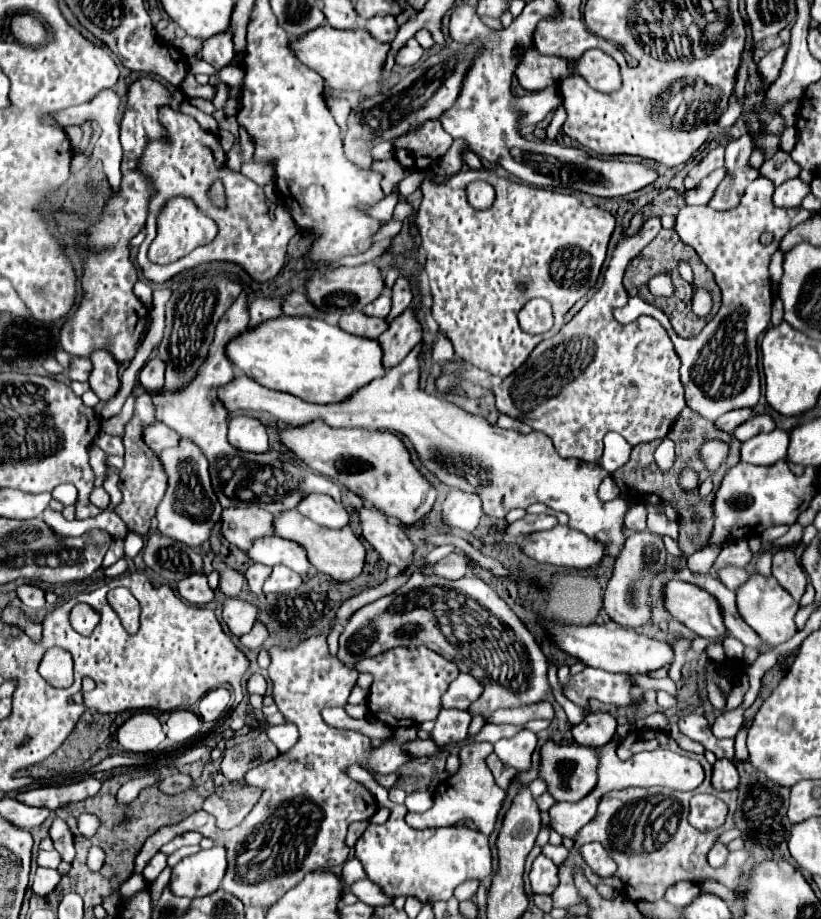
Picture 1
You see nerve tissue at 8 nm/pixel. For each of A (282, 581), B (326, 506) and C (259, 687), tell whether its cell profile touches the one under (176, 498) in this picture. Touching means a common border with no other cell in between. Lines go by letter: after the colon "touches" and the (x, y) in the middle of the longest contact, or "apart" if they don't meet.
A: apart
B: apart
C: apart

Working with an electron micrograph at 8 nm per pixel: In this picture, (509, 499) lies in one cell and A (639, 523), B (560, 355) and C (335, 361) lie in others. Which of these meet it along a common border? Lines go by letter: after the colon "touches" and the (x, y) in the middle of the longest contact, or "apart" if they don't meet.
A: touches (624, 517)
B: touches (559, 453)
C: touches (299, 397)

